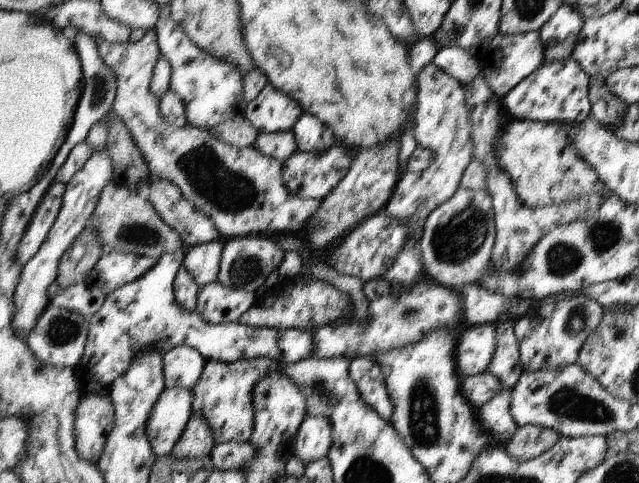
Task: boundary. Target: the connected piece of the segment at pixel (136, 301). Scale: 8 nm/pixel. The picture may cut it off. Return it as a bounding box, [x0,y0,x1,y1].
[74,248,315,393]

